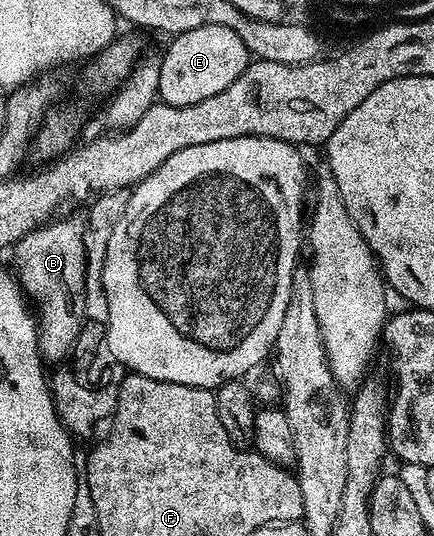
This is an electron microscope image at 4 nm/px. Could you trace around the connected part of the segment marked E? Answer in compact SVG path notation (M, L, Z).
M220 24L192 28L183 34L173 35L169 42L170 47L161 51L158 97L170 106L200 104L200 100L208 100L208 96L224 92L224 88L241 76L252 61L244 40L240 40L232 28Z

